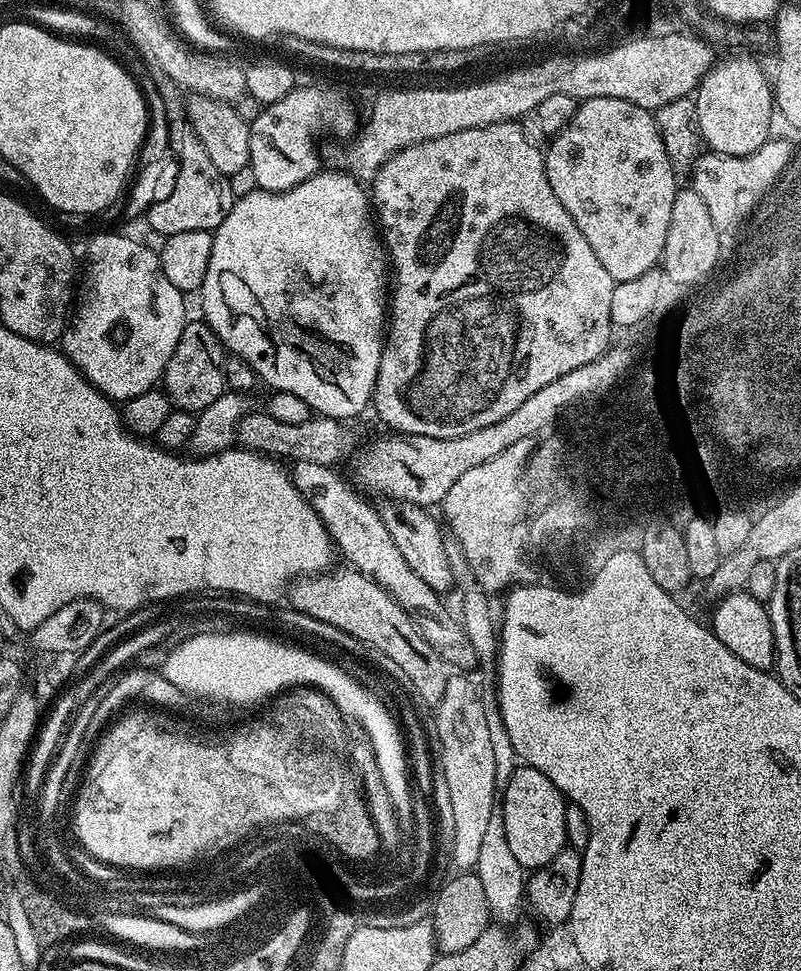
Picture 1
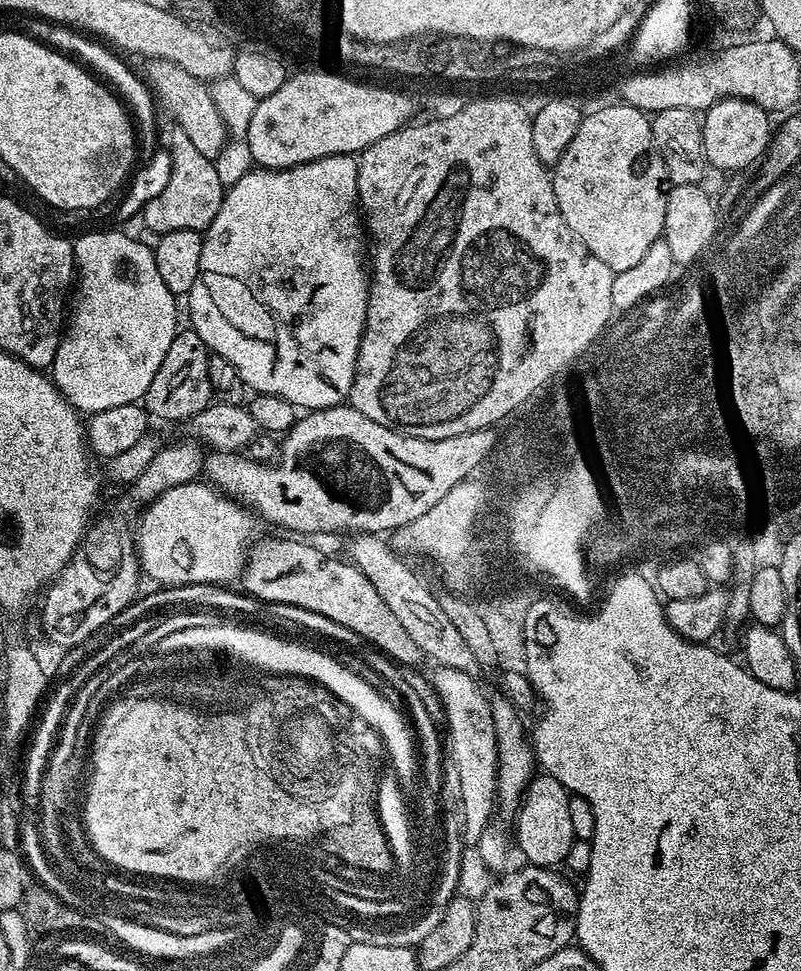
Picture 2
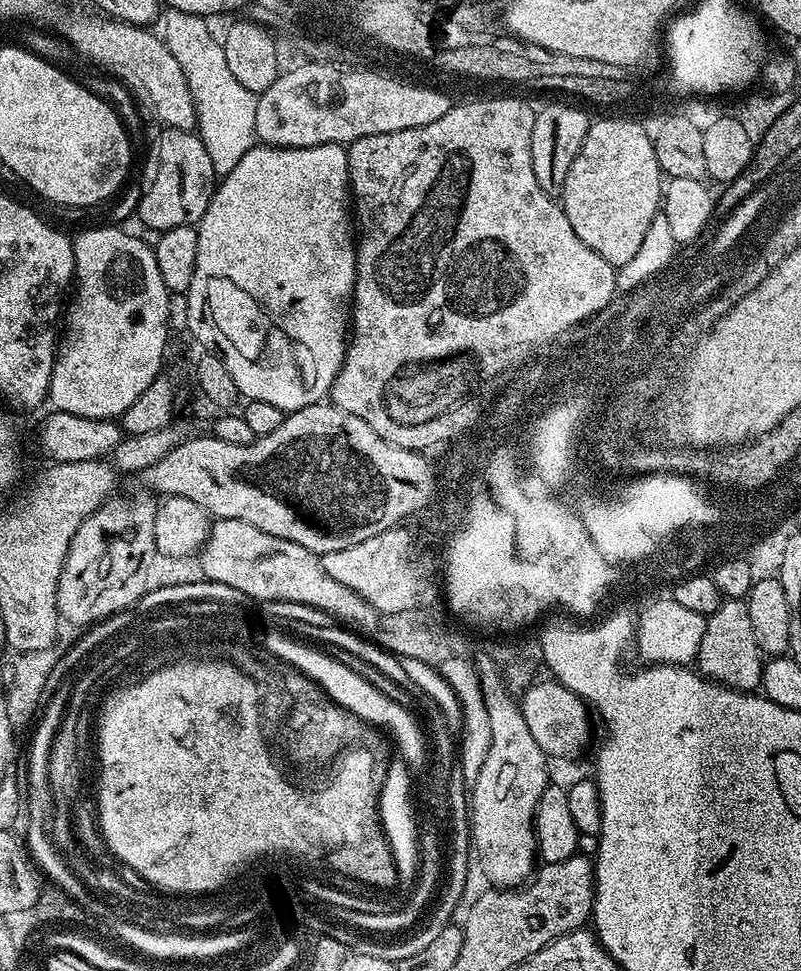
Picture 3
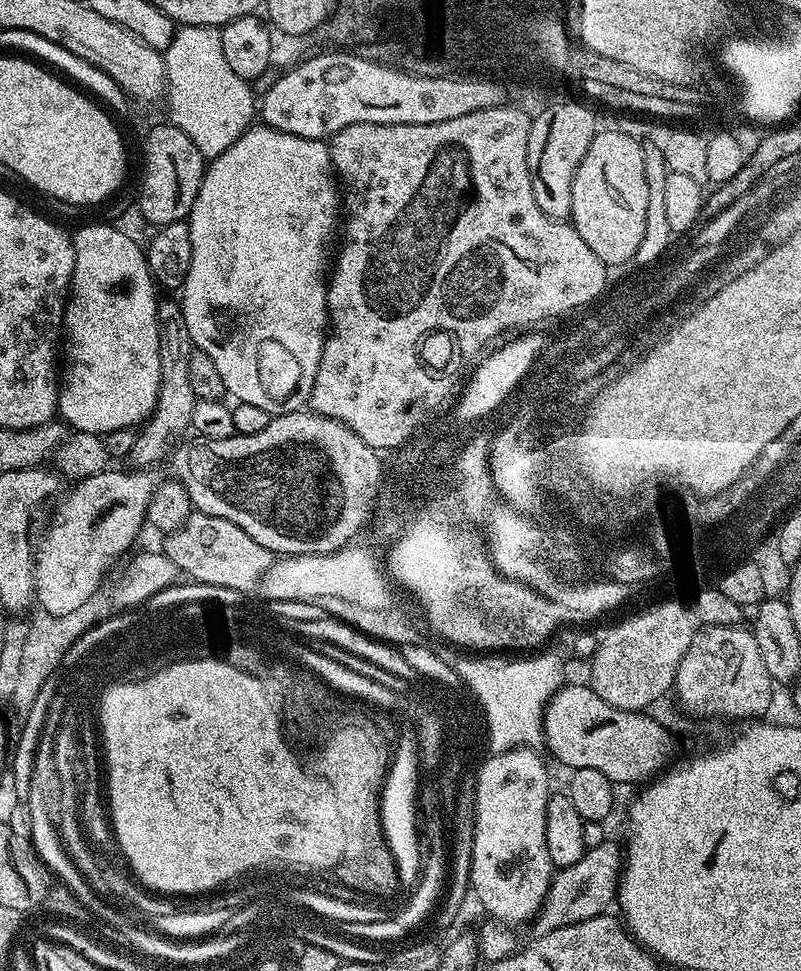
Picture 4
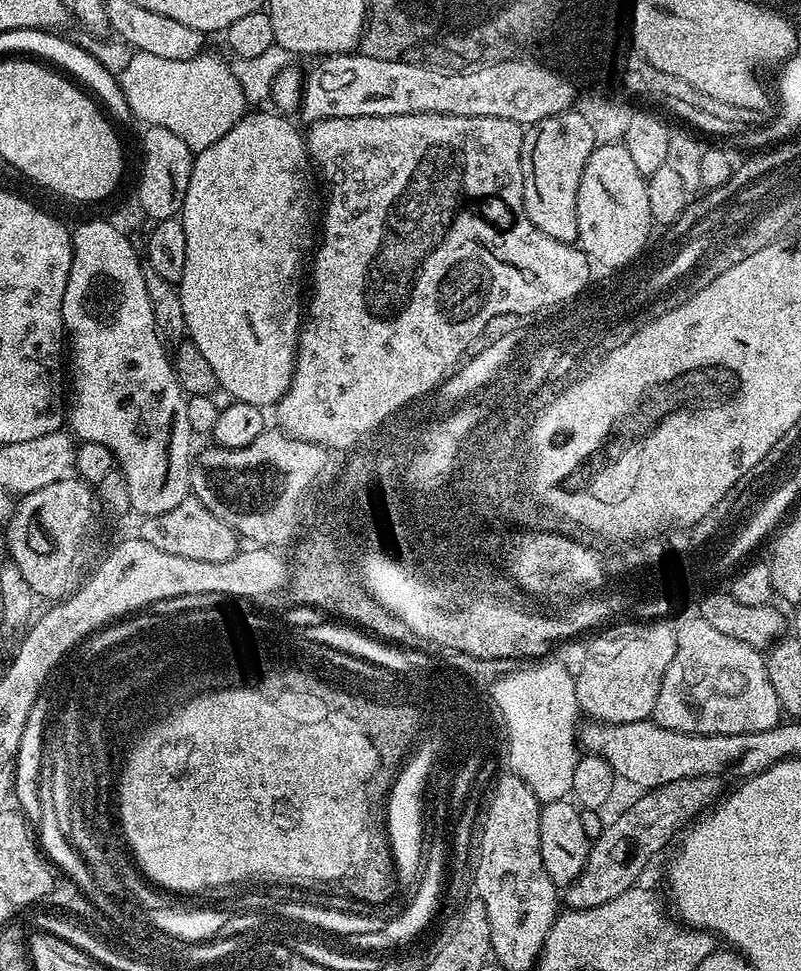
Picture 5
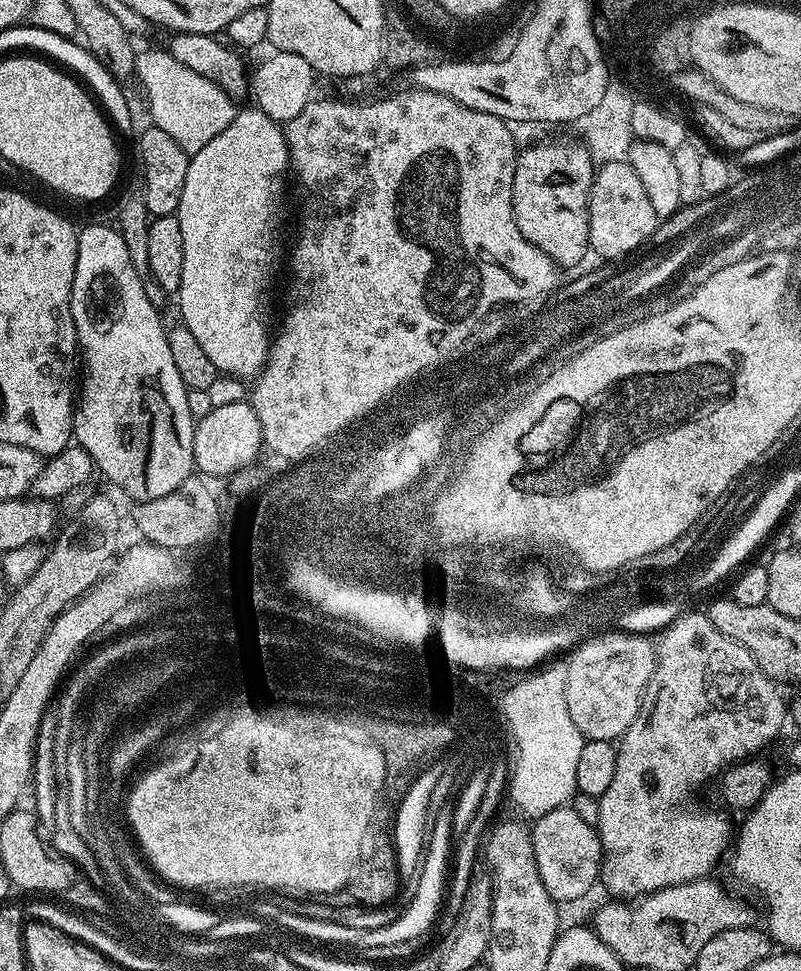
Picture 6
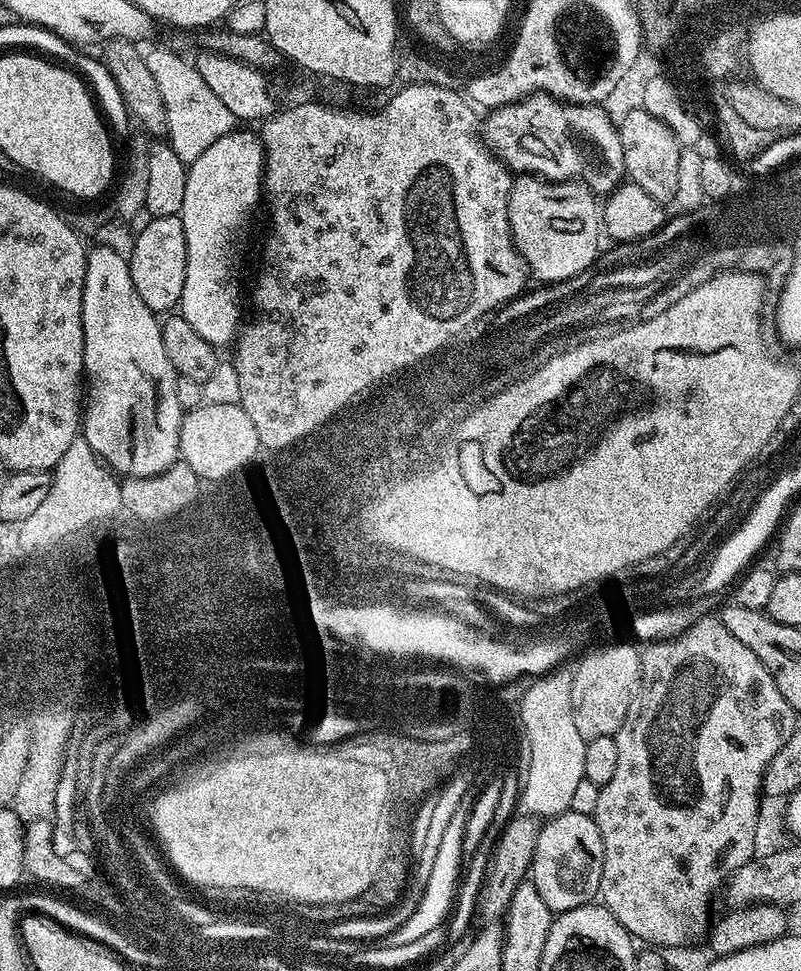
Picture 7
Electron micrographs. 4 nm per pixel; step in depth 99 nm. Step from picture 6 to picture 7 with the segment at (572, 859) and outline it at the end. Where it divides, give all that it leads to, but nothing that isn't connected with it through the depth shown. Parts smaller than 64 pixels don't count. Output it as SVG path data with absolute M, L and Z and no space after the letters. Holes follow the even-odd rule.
M569 810L560 816L551 817L541 827L537 845L534 848L530 869L530 883L542 894L542 902L554 914L574 910L583 904L591 904L597 899L600 883L602 882L602 834L598 834L598 826L591 815L584 812Z

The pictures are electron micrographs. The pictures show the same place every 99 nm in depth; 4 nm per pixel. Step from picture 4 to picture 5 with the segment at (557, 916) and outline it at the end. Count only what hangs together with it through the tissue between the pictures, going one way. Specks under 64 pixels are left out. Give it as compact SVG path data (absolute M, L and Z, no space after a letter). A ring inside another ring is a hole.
M688 776L640 794L613 824L601 830L600 837L592 840L592 849L586 858L586 866L582 866L582 874L563 889L563 903L565 900L568 908L590 910L637 887L639 880L636 879L643 874L652 855L667 846L672 834L674 836L689 822L707 813L725 795L726 788L720 784L723 783L718 776Z

